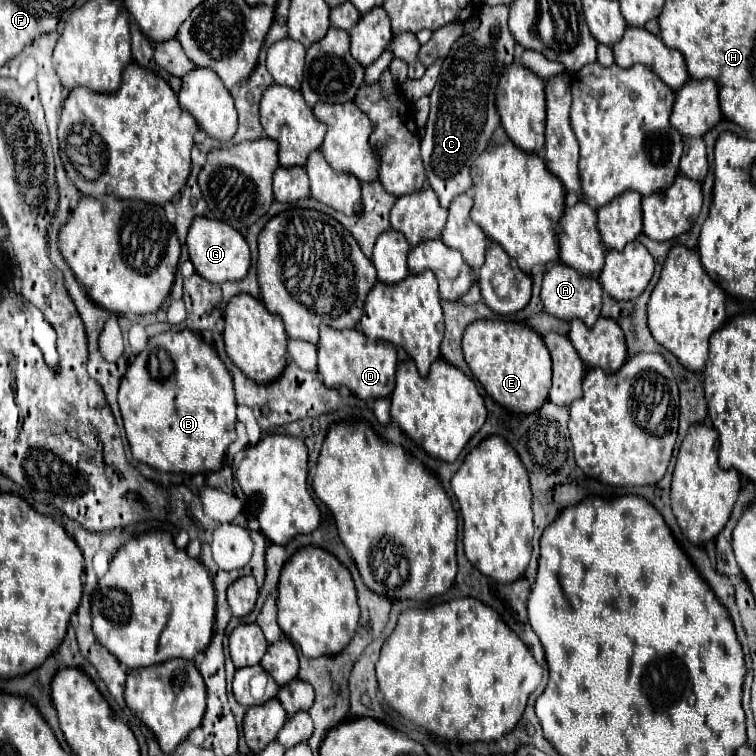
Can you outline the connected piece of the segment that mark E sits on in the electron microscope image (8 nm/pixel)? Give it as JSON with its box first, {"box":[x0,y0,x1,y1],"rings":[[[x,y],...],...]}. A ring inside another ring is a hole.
{"box":[462,321,552,413],"rings":[[[476,321],[462,339],[464,359],[488,395],[514,413],[532,413],[546,399],[552,381],[552,359],[544,339],[524,323]]]}

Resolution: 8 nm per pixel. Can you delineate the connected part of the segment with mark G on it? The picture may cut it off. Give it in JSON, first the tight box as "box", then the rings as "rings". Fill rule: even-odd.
{"box":[188,217,250,283],"rings":[[[196,217],[188,231],[188,253],[190,261],[196,267],[196,273],[202,275],[210,283],[224,283],[224,281],[238,281],[244,279],[250,267],[250,249],[246,239],[228,223],[220,223],[218,219]]]}

